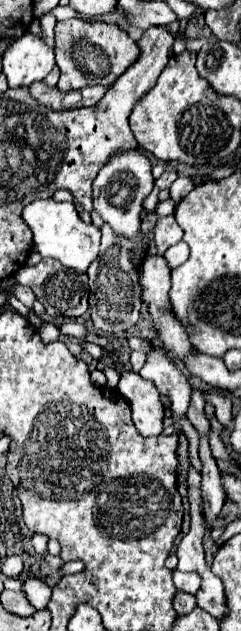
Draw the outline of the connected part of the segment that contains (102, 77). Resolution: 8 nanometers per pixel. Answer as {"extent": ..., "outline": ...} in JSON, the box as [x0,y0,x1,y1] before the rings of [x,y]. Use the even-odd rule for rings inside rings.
{"extent":[54,18,140,92],"outline":[[[70,18],[56,24],[56,44],[54,44],[56,64],[60,68],[58,90],[70,92],[86,86],[104,84],[110,86],[122,76],[140,54],[138,44],[116,24],[106,22],[86,22],[80,18]]]}

